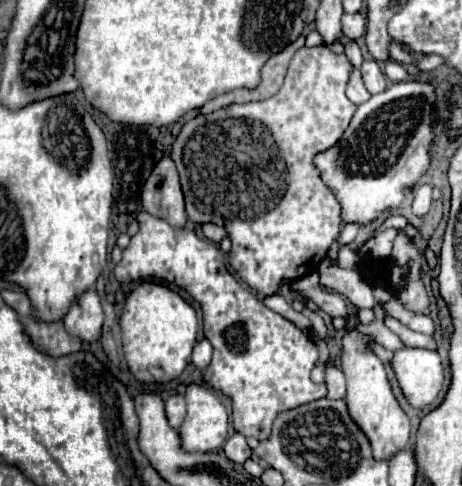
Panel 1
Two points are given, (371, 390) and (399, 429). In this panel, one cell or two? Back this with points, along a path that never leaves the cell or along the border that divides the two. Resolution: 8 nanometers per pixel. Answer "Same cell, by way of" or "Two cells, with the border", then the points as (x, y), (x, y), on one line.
Same cell, by way of (389, 407)

